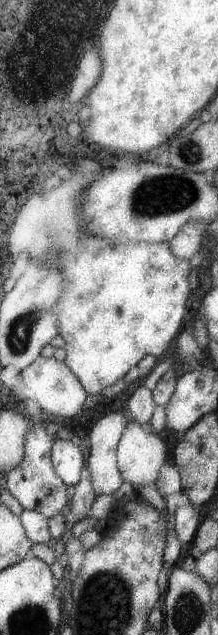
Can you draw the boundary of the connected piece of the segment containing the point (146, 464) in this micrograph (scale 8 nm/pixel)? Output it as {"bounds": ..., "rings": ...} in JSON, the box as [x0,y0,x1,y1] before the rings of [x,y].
{"bounds":[115,420,180,496],"rings":[[[134,420],[125,426],[120,440],[115,448],[116,466],[120,471],[123,482],[130,483],[134,488],[146,486],[161,479],[163,482],[162,492],[167,496],[180,490],[179,471],[176,466],[169,462],[166,455],[166,444],[154,430],[146,432],[141,423]]]}

